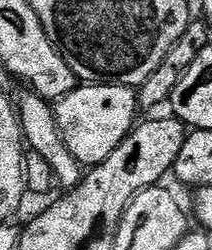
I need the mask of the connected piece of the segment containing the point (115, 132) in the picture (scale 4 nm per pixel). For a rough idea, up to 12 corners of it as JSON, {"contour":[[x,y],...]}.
{"contour":[[79,84],[54,103],[65,148],[101,164],[141,114],[129,86]]}

